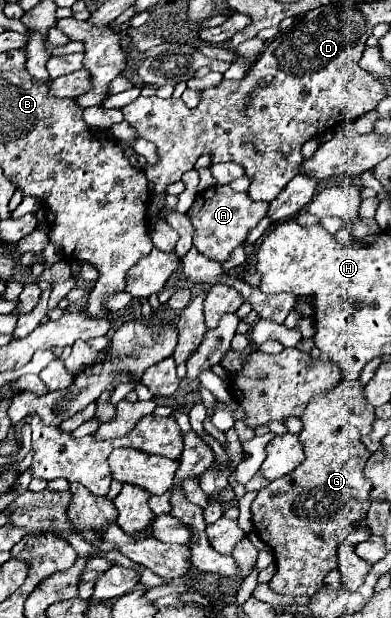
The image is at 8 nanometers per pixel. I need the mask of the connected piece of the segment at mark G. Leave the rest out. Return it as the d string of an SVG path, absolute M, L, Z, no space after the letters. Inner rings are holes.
M339 380L335 388L327 390L327 394L319 394L319 398L307 404L307 410L301 416L303 430L299 432L299 440L305 452L305 460L291 474L273 480L267 488L257 492L257 498L251 504L253 528L261 542L273 552L277 572L269 582L269 588L277 594L289 596L311 596L315 590L323 586L323 578L329 570L337 568L337 546L343 540L361 542L371 536L371 530L365 524L365 512L369 508L369 490L371 482L363 476L363 466L369 458L369 450L359 440L363 434L371 430L371 422L375 418L375 408L367 404L361 396L363 386L351 380Z

